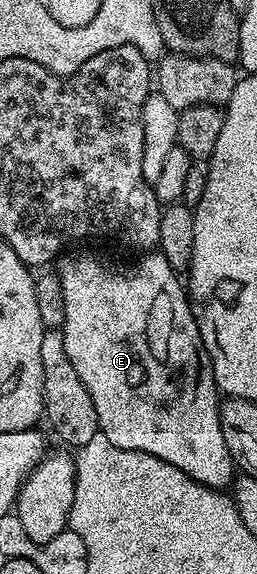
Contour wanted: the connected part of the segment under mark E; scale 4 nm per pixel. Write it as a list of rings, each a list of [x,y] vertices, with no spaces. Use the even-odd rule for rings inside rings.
[[[150,250],[139,255],[135,264],[127,268],[113,268],[94,256],[69,256],[63,255],[57,261],[56,271],[60,278],[60,286],[64,286],[64,322],[60,329],[64,338],[64,350],[68,350],[68,358],[72,358],[72,366],[76,374],[80,374],[80,382],[84,382],[84,390],[88,390],[88,398],[92,398],[92,406],[96,406],[96,418],[98,419],[98,430],[104,433],[112,446],[120,446],[124,450],[136,450],[144,454],[152,454],[188,474],[196,482],[200,482],[206,488],[215,490],[226,490],[233,485],[236,479],[236,465],[230,456],[228,442],[224,442],[224,433],[220,431],[220,414],[218,405],[220,393],[218,383],[214,380],[214,368],[210,365],[210,359],[206,348],[200,338],[198,323],[194,317],[194,311],[190,309],[190,298],[187,289],[180,281],[179,273],[164,258],[161,251]]]

